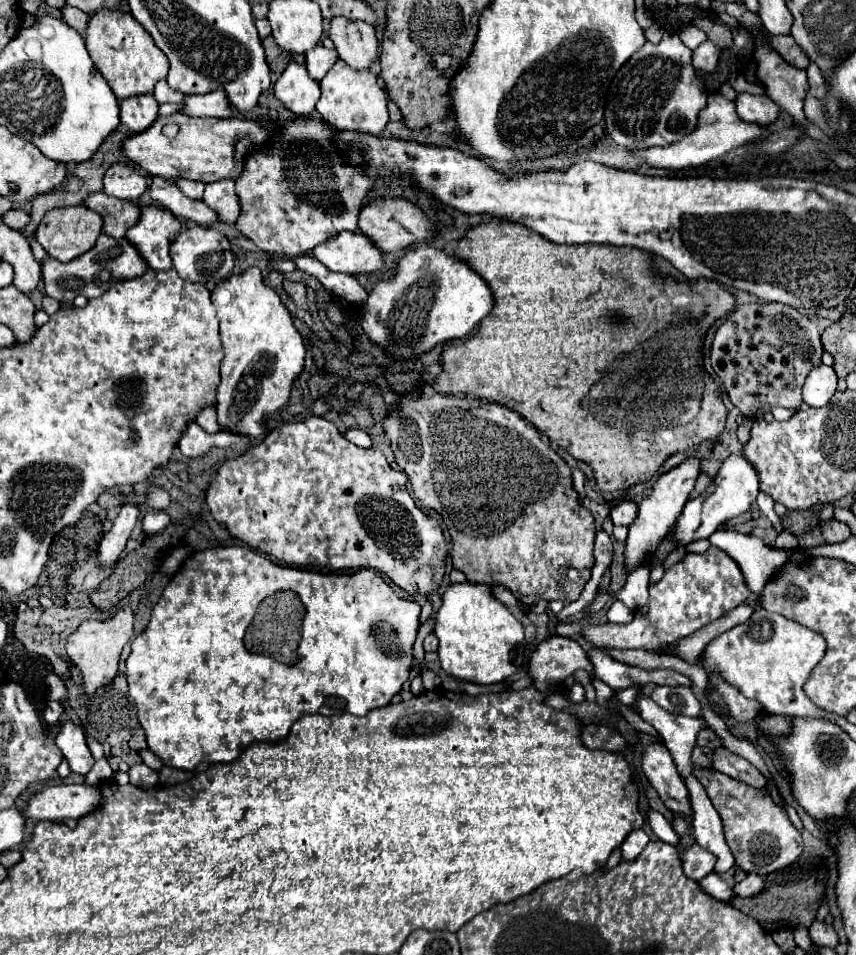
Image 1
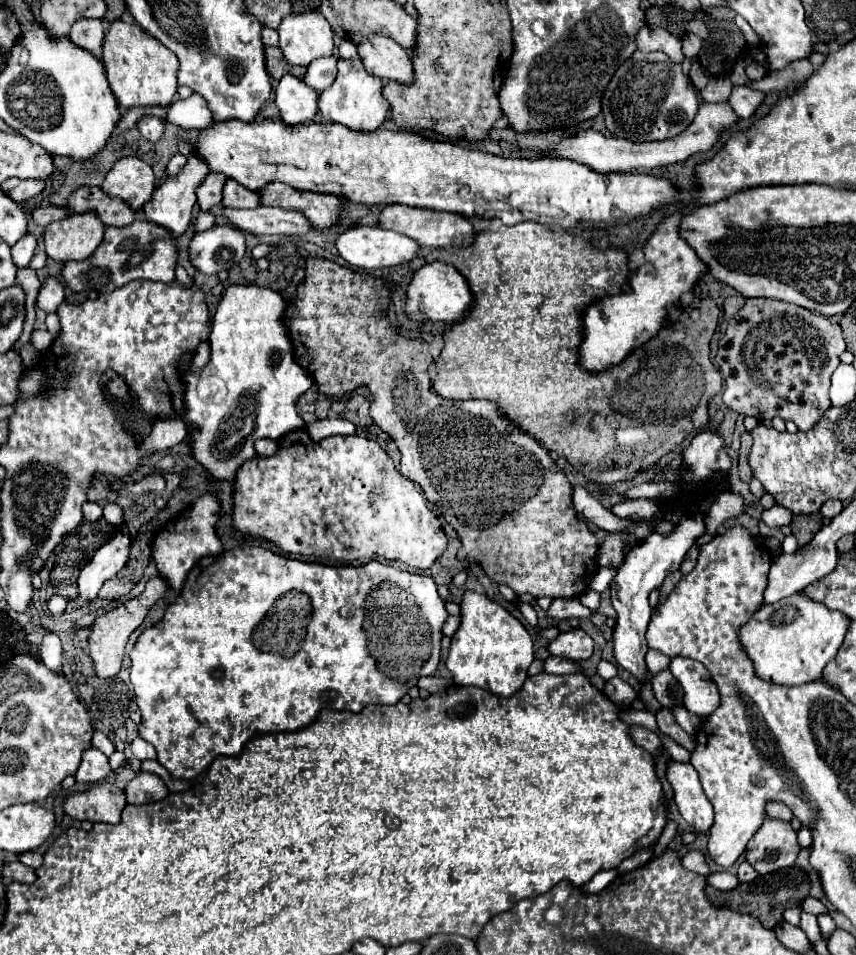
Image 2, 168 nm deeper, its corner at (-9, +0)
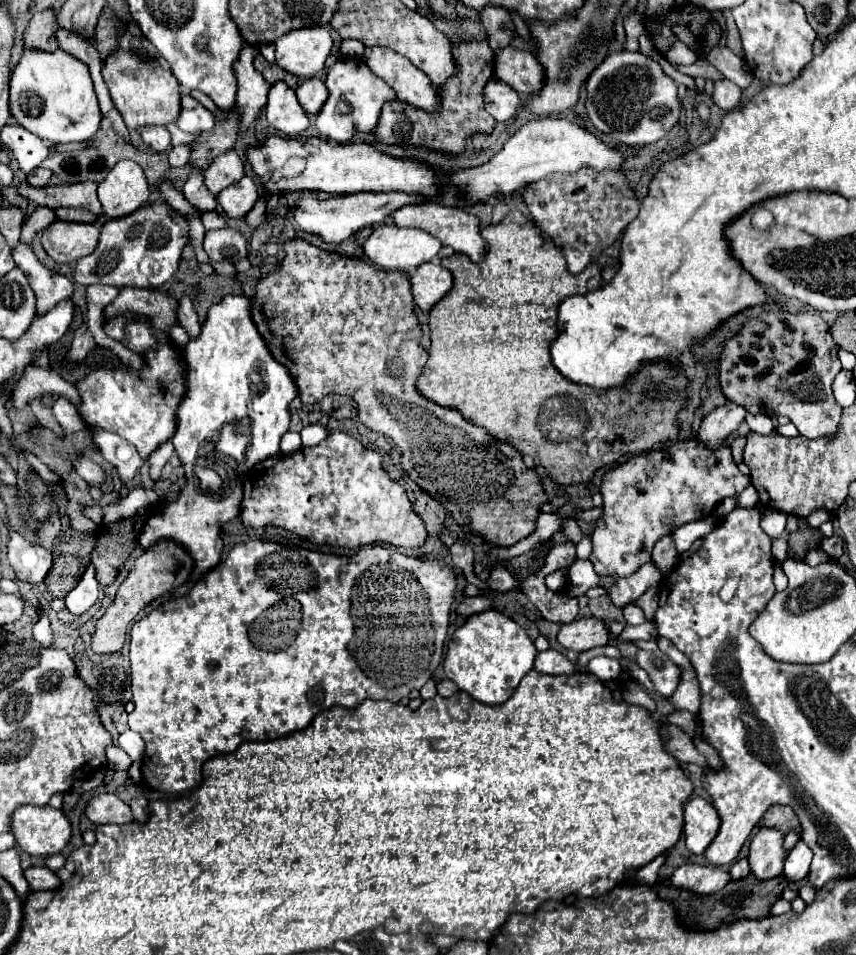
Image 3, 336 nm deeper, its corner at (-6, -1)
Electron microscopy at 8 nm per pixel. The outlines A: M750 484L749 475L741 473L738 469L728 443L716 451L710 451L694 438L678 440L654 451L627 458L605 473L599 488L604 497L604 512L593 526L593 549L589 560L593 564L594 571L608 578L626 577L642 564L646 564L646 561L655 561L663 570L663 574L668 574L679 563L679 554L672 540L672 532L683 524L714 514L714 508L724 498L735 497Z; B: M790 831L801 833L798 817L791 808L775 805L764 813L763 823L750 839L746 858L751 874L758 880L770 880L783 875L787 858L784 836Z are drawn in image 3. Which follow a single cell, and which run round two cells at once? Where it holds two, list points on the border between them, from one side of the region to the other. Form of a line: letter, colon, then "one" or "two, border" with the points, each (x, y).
A: two, border (670, 534), (664, 535), (653, 546), (650, 554), (651, 560)
B: two, border (761, 824), (773, 827), (785, 834)

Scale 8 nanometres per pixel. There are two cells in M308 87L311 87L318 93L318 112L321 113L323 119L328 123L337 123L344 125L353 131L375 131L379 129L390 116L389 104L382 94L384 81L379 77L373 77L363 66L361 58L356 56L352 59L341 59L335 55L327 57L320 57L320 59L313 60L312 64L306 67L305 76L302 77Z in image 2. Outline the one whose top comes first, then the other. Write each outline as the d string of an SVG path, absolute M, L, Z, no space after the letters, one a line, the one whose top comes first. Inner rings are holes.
M335 55L313 60L312 64L306 67L305 76L302 77L302 81L318 94L325 92L325 89L333 85L335 81L338 72L337 61L338 57Z
M358 56L352 59L338 58L337 70L333 85L318 94L318 112L326 122L344 125L353 131L371 132L379 129L390 116L389 104L382 94L384 81L367 72Z

